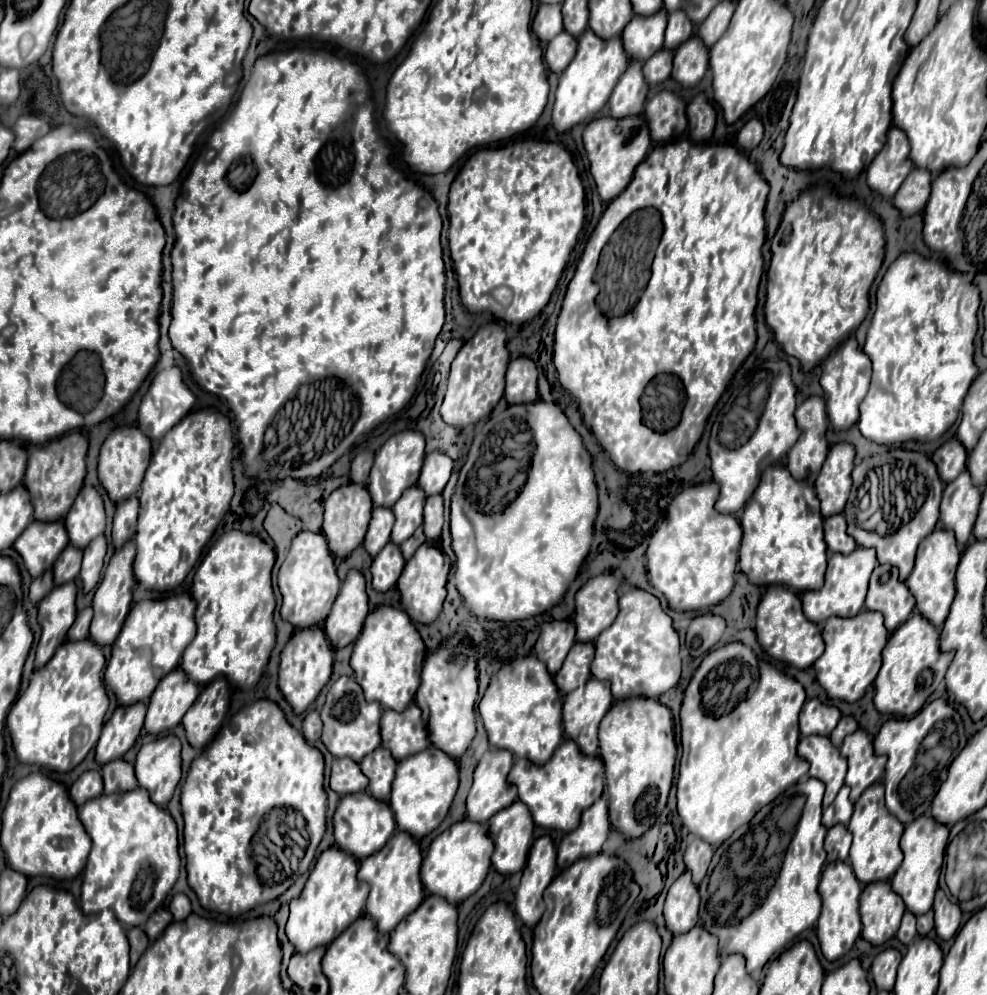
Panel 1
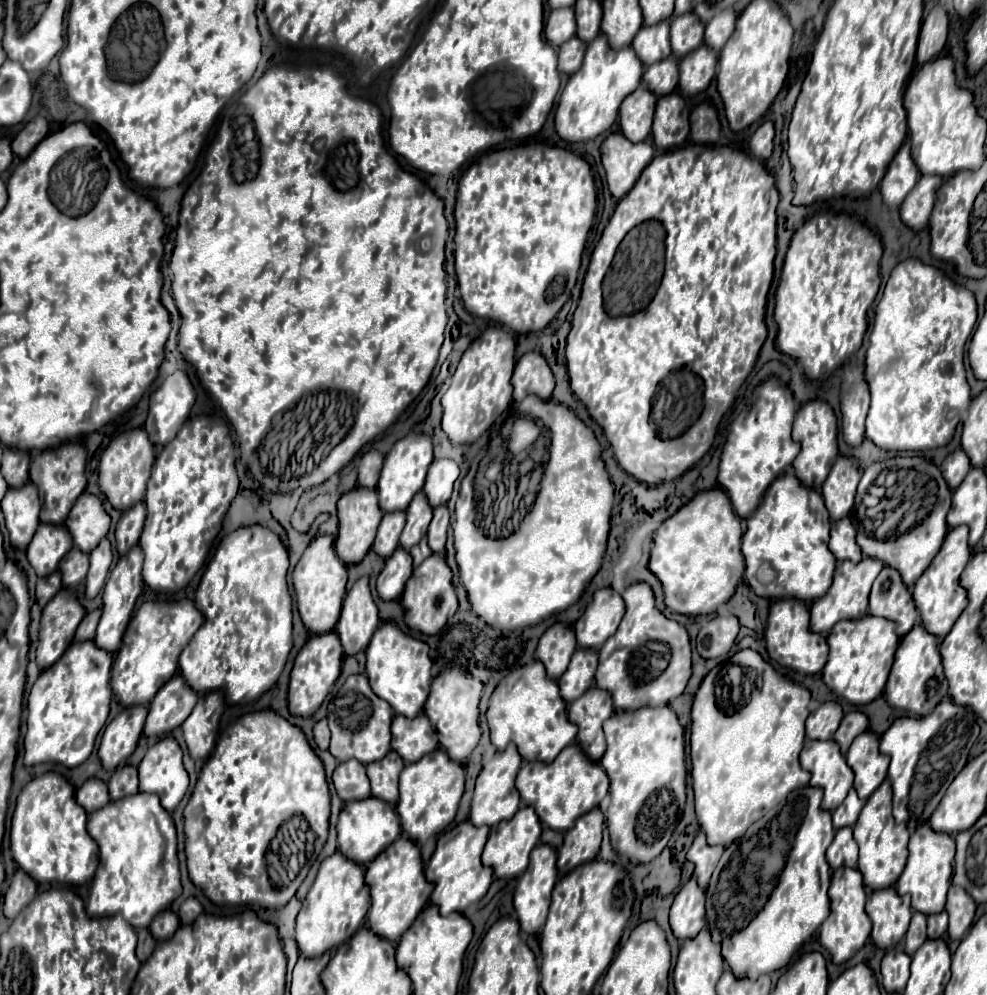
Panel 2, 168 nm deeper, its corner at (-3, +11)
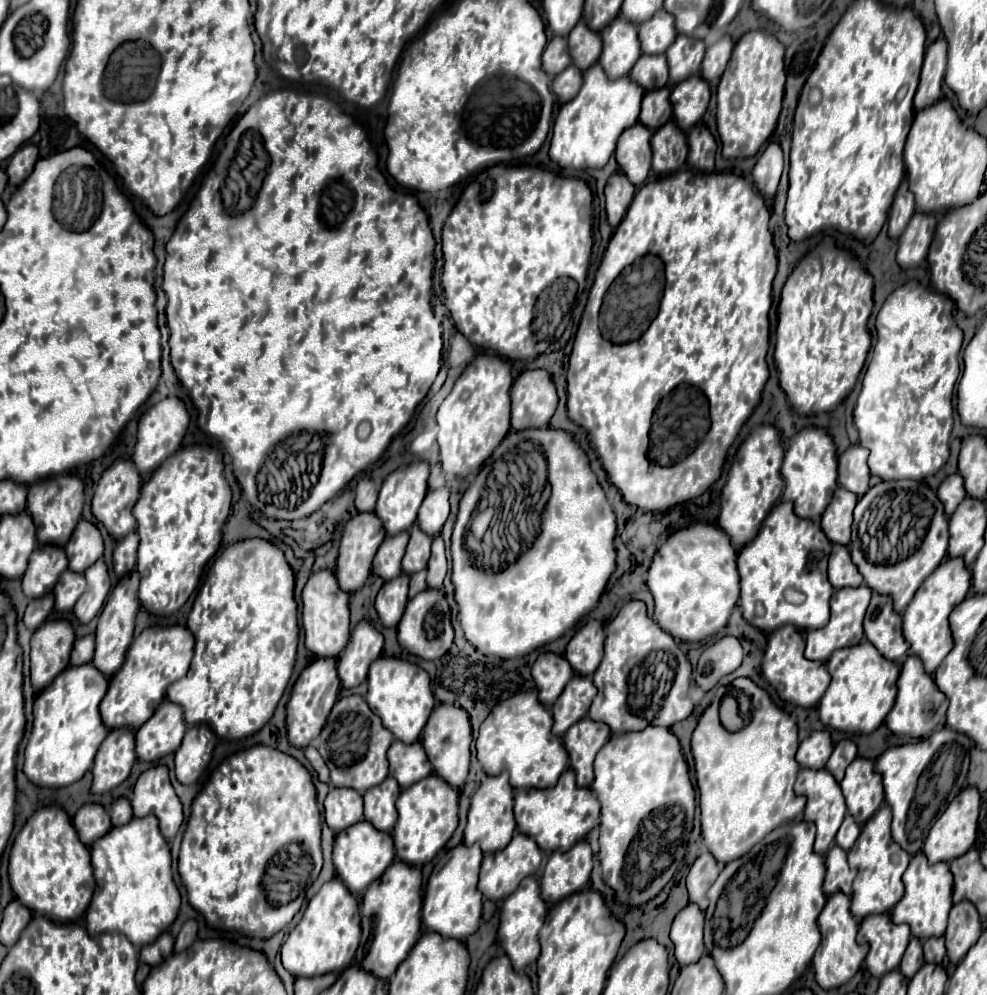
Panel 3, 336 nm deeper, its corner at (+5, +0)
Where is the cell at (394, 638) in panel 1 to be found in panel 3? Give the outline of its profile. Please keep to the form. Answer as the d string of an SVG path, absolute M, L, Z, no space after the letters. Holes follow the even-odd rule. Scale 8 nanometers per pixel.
M381 657L371 665L367 687L369 687L367 703L371 711L375 711L375 715L383 721L383 727L389 729L395 735L395 739L407 745L419 741L421 731L427 725L427 719L435 707L429 675L409 661Z

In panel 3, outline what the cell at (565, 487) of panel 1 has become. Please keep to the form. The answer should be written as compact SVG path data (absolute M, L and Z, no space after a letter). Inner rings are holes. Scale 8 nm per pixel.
M543 429L539 431L539 443L547 443L547 461L551 467L551 503L547 503L547 511L543 513L543 523L541 523L541 533L539 539L535 539L535 547L525 553L527 541L517 539L521 537L521 531L505 529L505 547L503 551L467 551L464 549L464 535L468 523L473 517L473 513L478 506L480 496L485 488L485 484L493 466L493 457L489 458L481 470L476 474L473 481L465 491L459 503L457 513L457 523L451 539L451 555L453 555L453 571L451 571L451 581L455 585L455 601L459 607L459 623L465 631L467 641L481 651L483 655L495 655L499 659L513 659L513 657L525 657L545 643L551 643L565 635L573 625L577 625L589 611L595 609L599 603L605 585L615 571L615 533L617 533L617 523L615 523L615 513L611 505L607 503L605 491L597 483L595 473L589 467L585 451L575 443L575 439L567 431L557 431L557 429ZM523 555L523 559L519 559ZM519 559L519 563L517 563ZM473 565L473 567L471 567ZM515 565L515 567L511 567ZM511 567L511 571L505 571ZM483 571L493 571L503 575L483 575Z

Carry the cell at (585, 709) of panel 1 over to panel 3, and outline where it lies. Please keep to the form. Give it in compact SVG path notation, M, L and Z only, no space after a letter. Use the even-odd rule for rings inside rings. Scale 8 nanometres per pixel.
M589 717L575 723L575 727L563 735L563 745L569 753L569 763L577 775L579 787L589 789L593 785L593 761L597 751L607 743L609 735L611 731L607 731L603 723L595 723Z

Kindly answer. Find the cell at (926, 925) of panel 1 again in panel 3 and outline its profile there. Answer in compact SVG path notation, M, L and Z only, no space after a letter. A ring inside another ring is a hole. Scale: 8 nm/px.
M933 937L923 941L923 951L925 951L925 961L933 965L941 965L945 959L945 941L943 937Z

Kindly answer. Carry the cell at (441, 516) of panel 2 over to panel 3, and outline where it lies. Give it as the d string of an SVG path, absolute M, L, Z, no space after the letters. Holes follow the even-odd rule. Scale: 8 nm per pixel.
M441 535L433 537L431 545L431 559L429 559L429 569L427 569L427 587L429 589L441 589L443 579L447 575L447 555L445 555L445 545Z

